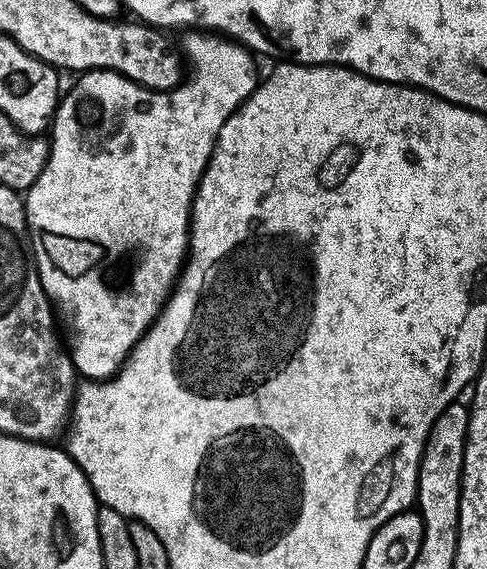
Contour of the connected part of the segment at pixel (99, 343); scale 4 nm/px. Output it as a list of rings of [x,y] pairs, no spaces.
[[[192,29],[182,42],[182,55],[190,74],[173,91],[147,91],[132,83],[117,71],[86,71],[72,88],[63,92],[56,104],[56,114],[50,124],[50,150],[48,163],[42,169],[38,181],[28,188],[23,196],[24,212],[28,218],[28,232],[32,234],[32,253],[36,256],[36,268],[44,291],[58,316],[59,322],[68,330],[66,347],[72,357],[77,372],[88,381],[107,381],[123,367],[145,331],[151,327],[160,310],[168,302],[188,257],[188,229],[192,226],[192,202],[196,196],[196,186],[200,184],[202,173],[212,159],[216,138],[224,122],[229,119],[245,99],[250,98],[258,86],[256,63],[253,52],[247,47],[219,33],[209,33],[204,29]]]

